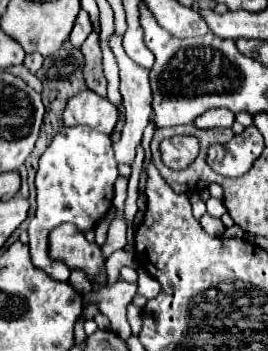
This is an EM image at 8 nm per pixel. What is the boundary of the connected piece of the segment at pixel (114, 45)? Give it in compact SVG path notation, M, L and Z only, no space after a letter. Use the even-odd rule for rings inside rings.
M111 34L109 38L109 46L111 46L111 52L115 54L115 60L119 64L119 72L121 72L121 94L123 94L123 104L125 104L125 110L127 110L127 122L123 126L123 132L121 132L121 140L117 144L112 144L114 158L117 164L126 164L132 166L136 156L137 144L141 142L143 138L143 130L145 126L149 124L151 120L151 112L149 112L149 104L151 104L151 86L149 86L149 70L131 62L131 58L125 56L123 52L123 36L117 36L117 34Z

